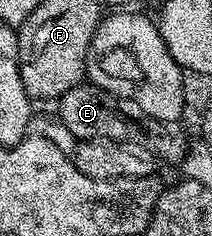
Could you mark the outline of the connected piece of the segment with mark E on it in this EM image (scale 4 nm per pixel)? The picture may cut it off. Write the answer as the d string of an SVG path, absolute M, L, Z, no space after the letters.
M80 85L69 89L63 98L58 100L57 117L73 133L76 141L84 139L108 139L114 143L125 143L129 147L140 147L155 155L156 160L167 163L182 164L189 146L189 138L179 128L178 122L166 123L160 119L148 119L137 116L137 108L127 99L119 99L94 85Z

